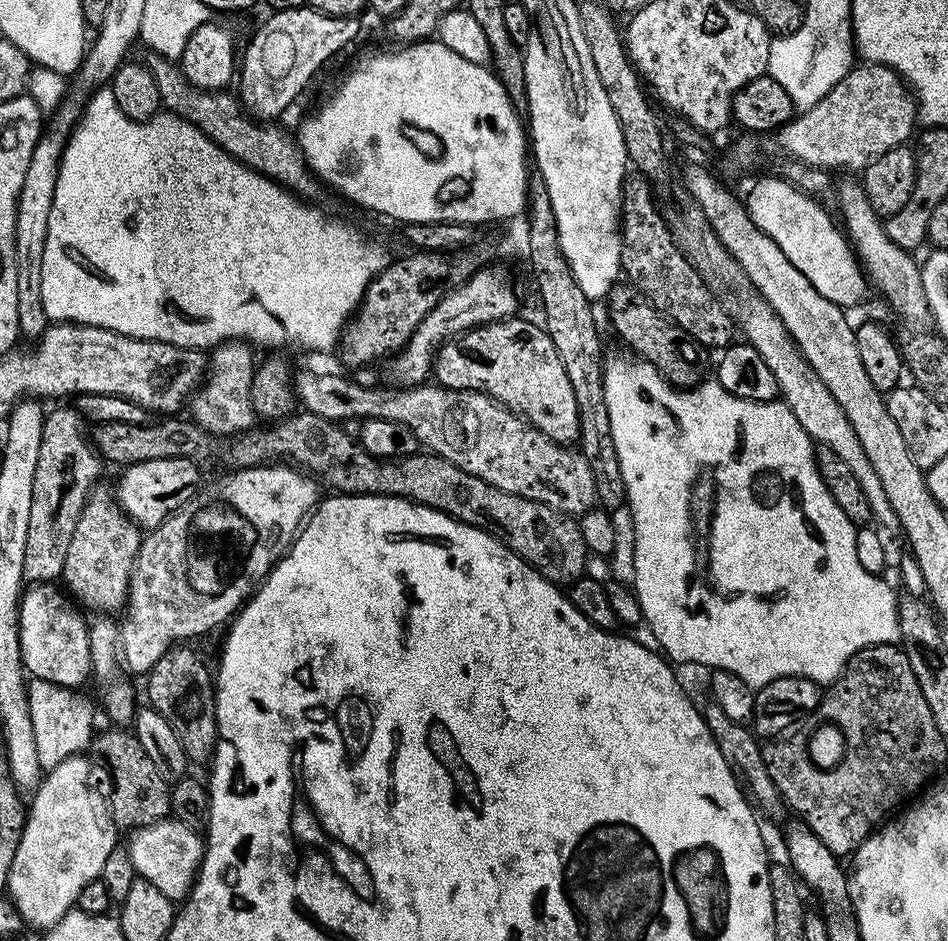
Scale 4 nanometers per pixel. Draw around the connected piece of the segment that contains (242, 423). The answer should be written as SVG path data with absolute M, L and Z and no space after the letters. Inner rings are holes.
M225 342L213 347L210 352L210 371L190 401L191 419L199 428L205 428L209 436L219 438L239 437L257 423L256 412L250 402L250 386L254 371L253 349L244 342Z

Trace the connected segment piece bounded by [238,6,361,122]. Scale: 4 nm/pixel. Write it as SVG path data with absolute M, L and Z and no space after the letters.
M310 7L276 10L257 30L238 60L238 95L244 111L261 122L276 122L299 98L316 71L331 56L336 56L360 32L360 20L354 16L334 18Z

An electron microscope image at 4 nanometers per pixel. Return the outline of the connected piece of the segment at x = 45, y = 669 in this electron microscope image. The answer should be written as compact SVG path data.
M55 583L34 584L20 599L21 658L25 669L31 675L33 672L37 681L76 690L84 679L89 679L92 670L88 620L83 616L85 613L56 587Z

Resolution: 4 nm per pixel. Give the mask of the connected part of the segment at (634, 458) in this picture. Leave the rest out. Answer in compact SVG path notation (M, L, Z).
M620 356L616 361L605 363L604 365L604 397L606 398L606 406L610 416L610 434L614 438L614 450L618 450L618 466L622 470L622 482L625 489L630 490L630 508L632 504L632 532L636 535L636 545L632 548L632 580L631 587L636 590L636 597L642 606L642 614L644 615L643 623L648 624L648 628L652 631L652 636L657 640L659 651L663 653L669 661L675 662L677 665L684 664L689 660L692 664L705 664L708 670L721 668L722 670L730 670L730 674L738 674L738 678L742 678L742 682L746 682L753 690L759 690L764 685L774 682L783 676L805 676L810 678L821 686L827 686L832 681L840 677L840 671L848 665L848 659L855 652L860 652L864 648L868 648L872 644L896 644L900 637L900 606L898 603L898 592L895 592L890 585L884 581L883 575L875 576L866 570L862 570L861 563L858 562L858 553L854 542L856 541L857 525L850 522L850 518L846 518L846 514L842 514L842 506L838 506L838 502L834 502L834 498L830 494L830 490L826 490L826 482L822 482L822 474L820 467L816 464L816 448L814 441L808 437L806 430L802 430L802 422L798 422L798 418L794 418L794 414L784 403L783 399L774 400L739 400L734 394L730 394L725 388L721 388L719 383L708 382L701 383L695 388L686 388L678 390L670 382L664 380L664 375L658 370L654 370L654 366L650 366L645 360L639 358L631 358Z

